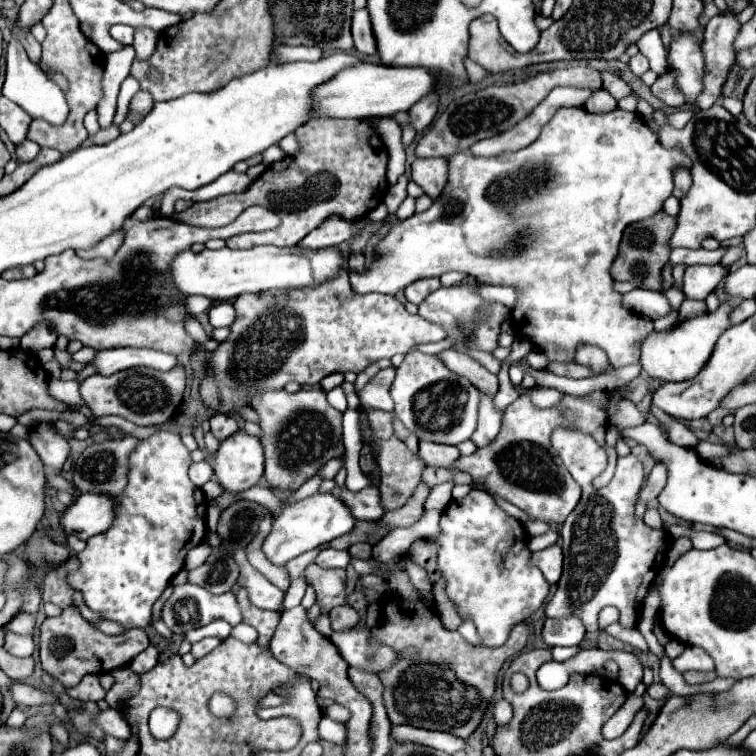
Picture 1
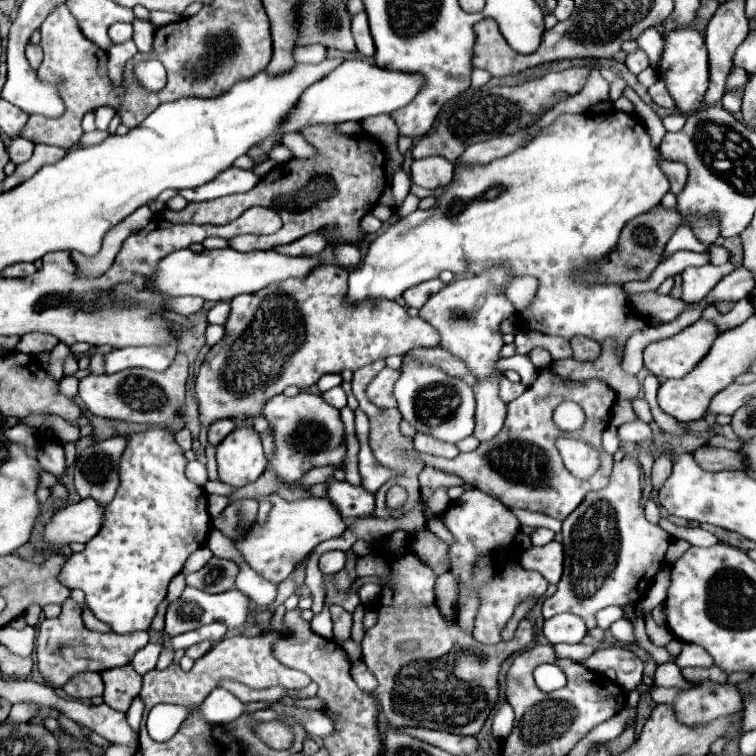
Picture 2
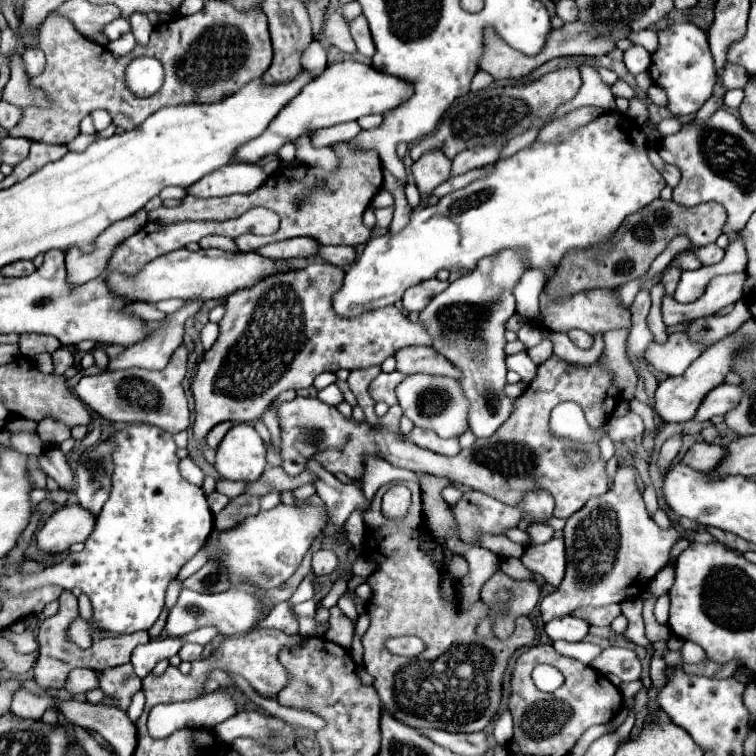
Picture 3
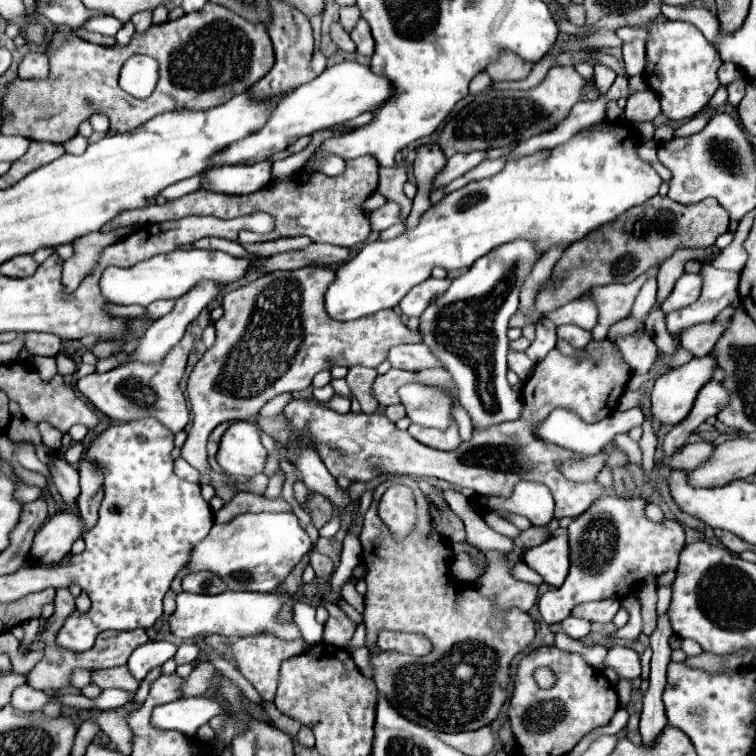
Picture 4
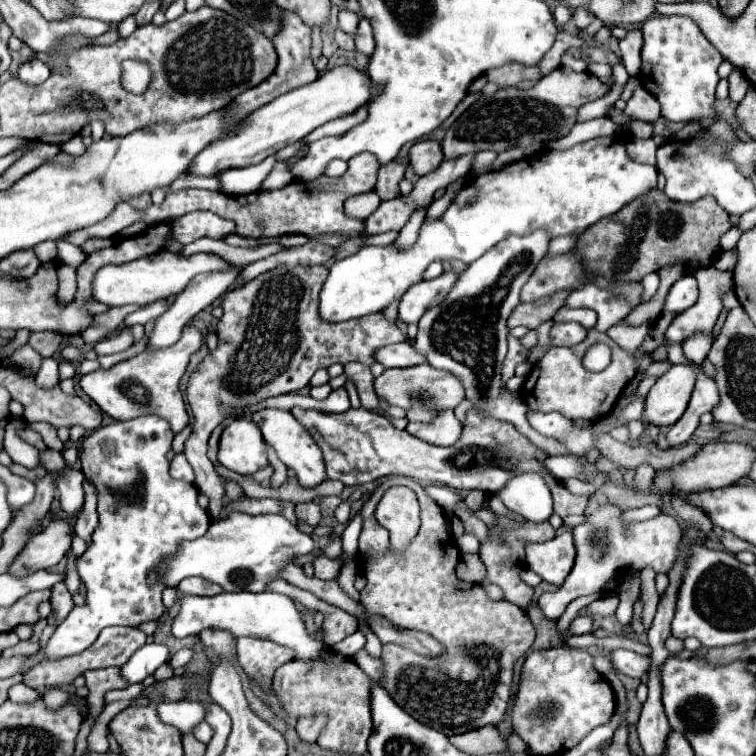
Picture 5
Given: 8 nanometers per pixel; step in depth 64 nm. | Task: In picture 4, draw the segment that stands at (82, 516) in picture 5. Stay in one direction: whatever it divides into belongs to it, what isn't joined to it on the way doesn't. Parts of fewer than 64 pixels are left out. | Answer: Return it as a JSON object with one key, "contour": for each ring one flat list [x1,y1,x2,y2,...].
{"contour":[[88,460,80,462,80,500,76,504,78,514,84,522,84,534,88,530,92,530,98,522,98,508,102,502,102,476,100,470,96,468,96,464,88,464]]}

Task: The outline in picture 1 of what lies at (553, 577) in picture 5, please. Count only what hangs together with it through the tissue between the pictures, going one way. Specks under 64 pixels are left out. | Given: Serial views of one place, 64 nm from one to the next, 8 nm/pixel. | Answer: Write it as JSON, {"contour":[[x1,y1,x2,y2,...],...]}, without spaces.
{"contour":[[552,544,540,552,534,552,530,562,542,570,544,578,550,582,550,584,556,584,560,580,560,574,562,574,562,550,558,544]]}

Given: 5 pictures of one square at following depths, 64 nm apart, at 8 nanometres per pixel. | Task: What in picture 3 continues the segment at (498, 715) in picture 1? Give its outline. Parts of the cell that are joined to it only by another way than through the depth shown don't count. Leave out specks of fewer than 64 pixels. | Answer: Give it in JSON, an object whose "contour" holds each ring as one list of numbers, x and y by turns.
{"contour":[[506,710,498,720,496,720,496,726,494,726,494,738,498,744,506,746,512,738,512,716,510,712]]}

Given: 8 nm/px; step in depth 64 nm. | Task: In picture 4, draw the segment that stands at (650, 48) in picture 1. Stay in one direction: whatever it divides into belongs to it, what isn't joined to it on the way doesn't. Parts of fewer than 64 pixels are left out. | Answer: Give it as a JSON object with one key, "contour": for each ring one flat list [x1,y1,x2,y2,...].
{"contour":[[646,26,623,27,620,28,620,30,616,30,616,34,618,34,618,38,620,38,622,42,627,42,632,38,640,38,640,40,646,40]]}

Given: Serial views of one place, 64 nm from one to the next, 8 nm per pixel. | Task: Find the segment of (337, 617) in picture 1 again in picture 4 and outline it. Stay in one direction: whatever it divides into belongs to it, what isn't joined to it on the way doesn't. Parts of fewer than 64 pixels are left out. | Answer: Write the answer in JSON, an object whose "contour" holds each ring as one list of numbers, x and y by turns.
{"contour":[[318,600,320,606,324,606,328,610,328,620,324,624,324,642,332,644,332,646,346,646,346,642,352,638,352,634,356,632,356,622,352,622,346,612,338,606,338,604,330,604,324,600]]}

